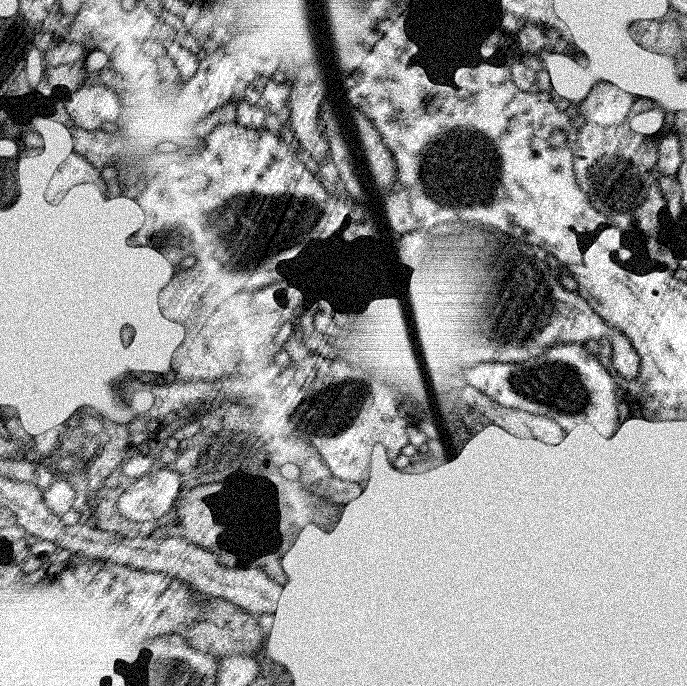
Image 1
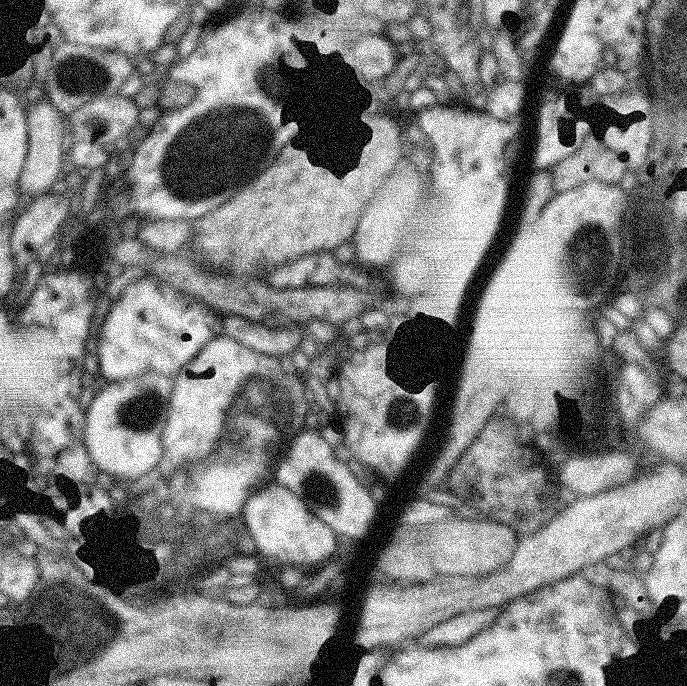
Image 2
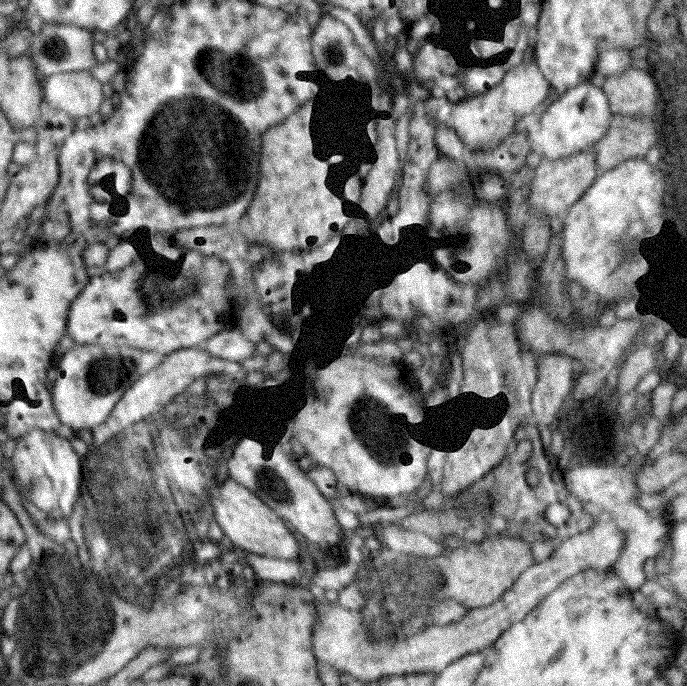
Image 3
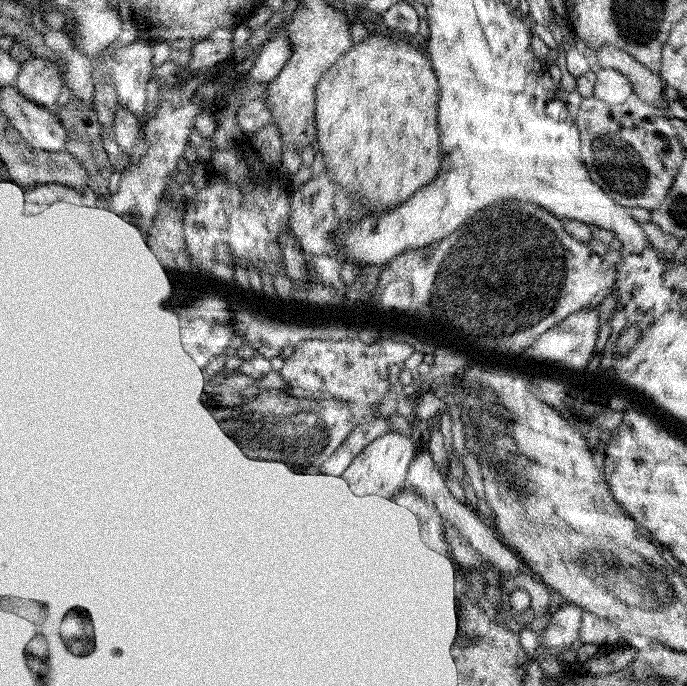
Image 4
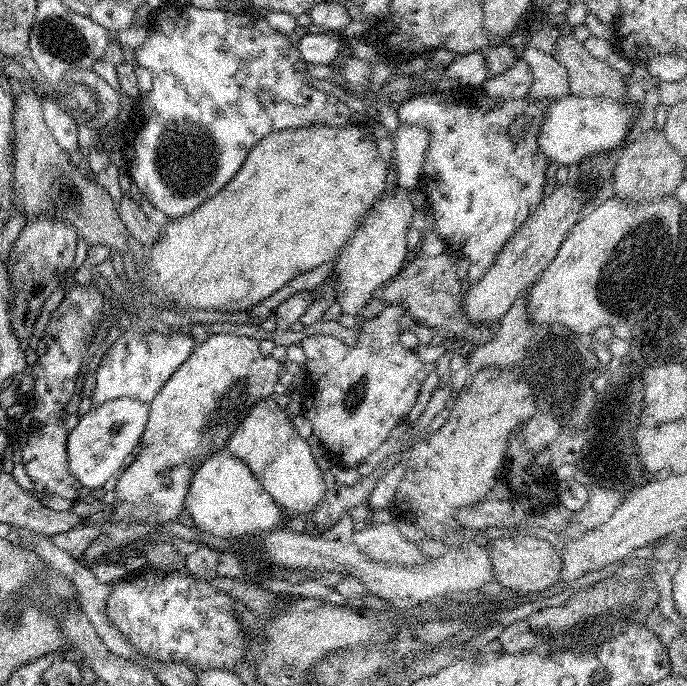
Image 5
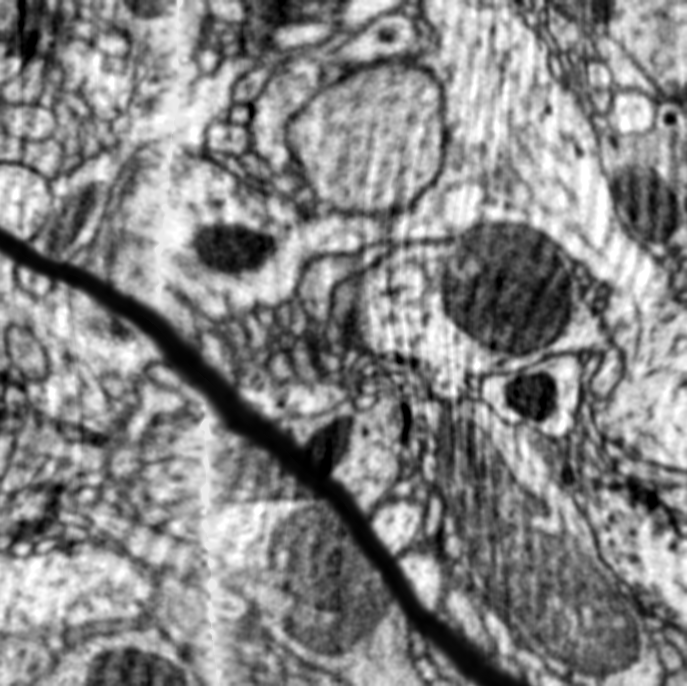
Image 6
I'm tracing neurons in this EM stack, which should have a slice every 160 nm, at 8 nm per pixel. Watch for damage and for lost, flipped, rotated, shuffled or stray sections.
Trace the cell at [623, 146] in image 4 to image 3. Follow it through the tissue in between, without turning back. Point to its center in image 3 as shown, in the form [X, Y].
[33, 185]

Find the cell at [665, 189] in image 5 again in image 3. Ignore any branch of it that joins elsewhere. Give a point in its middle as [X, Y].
[630, 136]

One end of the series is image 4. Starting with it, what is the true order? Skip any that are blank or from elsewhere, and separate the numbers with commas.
4, 6, 1, 3, 2, 5

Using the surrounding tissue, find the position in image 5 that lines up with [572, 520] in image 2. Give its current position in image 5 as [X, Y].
[599, 529]

